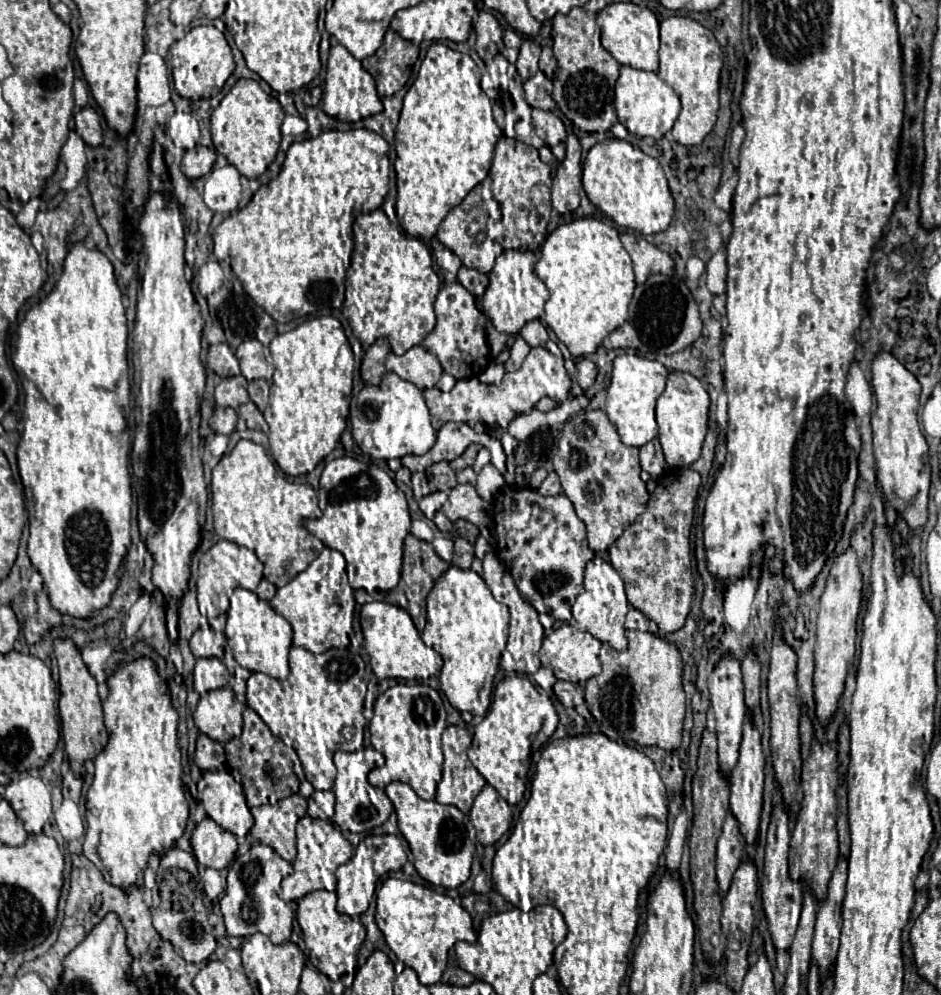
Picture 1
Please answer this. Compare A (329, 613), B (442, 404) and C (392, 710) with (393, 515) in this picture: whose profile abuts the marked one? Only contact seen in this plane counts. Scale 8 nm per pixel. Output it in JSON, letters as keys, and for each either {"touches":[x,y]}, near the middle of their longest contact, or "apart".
{"A":{"touches":[346,565]},"B":"apart","C":"apart"}

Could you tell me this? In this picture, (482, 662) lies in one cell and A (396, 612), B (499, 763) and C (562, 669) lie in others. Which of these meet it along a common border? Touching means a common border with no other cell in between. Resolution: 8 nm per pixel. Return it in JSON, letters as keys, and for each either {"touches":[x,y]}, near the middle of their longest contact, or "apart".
{"A":{"touches":[434,651]},"B":{"touches":[490,701]},"C":"apart"}

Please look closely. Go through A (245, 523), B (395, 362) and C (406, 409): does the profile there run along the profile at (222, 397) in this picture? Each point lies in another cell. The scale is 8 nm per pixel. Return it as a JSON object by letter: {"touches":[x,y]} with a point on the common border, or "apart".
{"A":"apart","B":"apart","C":"apart"}

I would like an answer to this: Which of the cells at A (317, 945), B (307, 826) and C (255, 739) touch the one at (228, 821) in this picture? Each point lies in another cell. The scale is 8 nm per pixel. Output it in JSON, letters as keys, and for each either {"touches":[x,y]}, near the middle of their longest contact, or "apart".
{"A":"apart","B":"apart","C":{"touches":[245,796]}}

